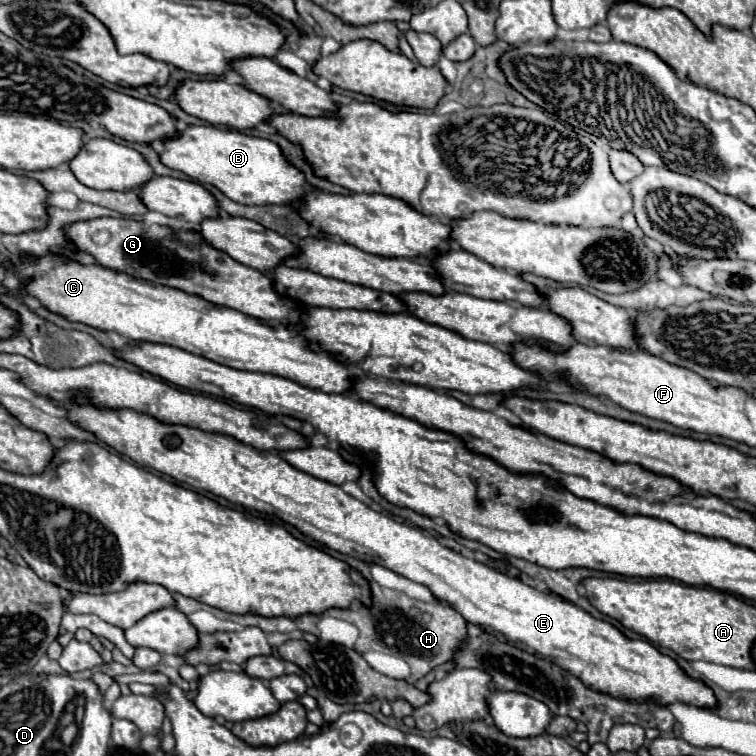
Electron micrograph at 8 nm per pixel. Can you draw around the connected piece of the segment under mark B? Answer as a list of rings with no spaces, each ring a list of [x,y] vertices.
[[[188,126],[184,130],[180,130],[178,136],[164,140],[162,146],[164,146],[164,150],[158,152],[158,156],[164,166],[168,166],[172,170],[180,170],[188,178],[192,178],[200,184],[216,186],[222,194],[226,194],[228,198],[232,198],[234,202],[240,202],[240,204],[292,204],[308,188],[308,184],[304,182],[304,176],[294,166],[290,166],[284,160],[280,148],[266,138],[248,136],[238,130],[222,130],[216,126]]]

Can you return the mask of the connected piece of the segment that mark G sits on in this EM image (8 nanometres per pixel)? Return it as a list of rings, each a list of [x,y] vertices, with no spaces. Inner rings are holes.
[[[98,218],[70,224],[66,232],[70,232],[70,240],[78,244],[80,252],[92,254],[94,260],[106,268],[138,276],[154,284],[178,288],[194,296],[202,296],[212,304],[222,304],[226,308],[246,312],[248,316],[254,316],[258,320],[280,320],[284,324],[298,322],[298,306],[290,300],[282,300],[272,290],[272,282],[266,274],[232,260],[228,254],[212,246],[208,246],[206,258],[206,254],[202,254],[200,250],[200,242],[204,240],[192,230],[172,230],[170,226],[160,226],[152,230],[144,222],[132,218]],[[100,232],[108,232],[106,242],[98,240]]]

